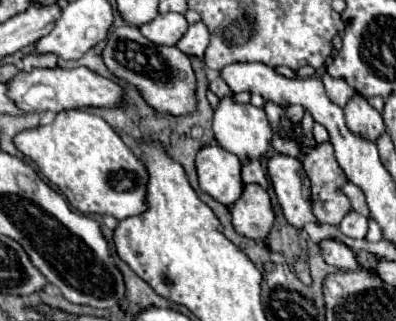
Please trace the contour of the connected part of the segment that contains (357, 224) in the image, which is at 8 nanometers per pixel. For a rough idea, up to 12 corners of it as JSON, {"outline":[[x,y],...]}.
{"outline":[[353,210],[339,230],[349,238],[365,238],[367,218]]}

